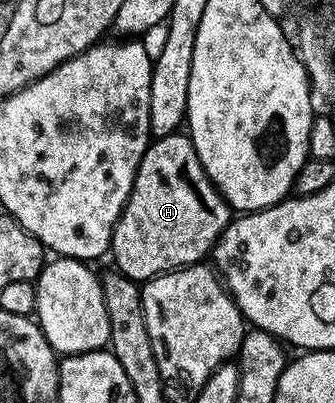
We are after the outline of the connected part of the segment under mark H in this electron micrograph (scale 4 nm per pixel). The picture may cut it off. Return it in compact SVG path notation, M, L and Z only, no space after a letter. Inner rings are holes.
M174 134L154 139L145 149L125 209L113 227L111 257L114 267L122 276L141 284L165 272L200 264L212 253L213 243L221 237L230 219L231 209L217 187L209 181L209 175L203 170L188 135Z

